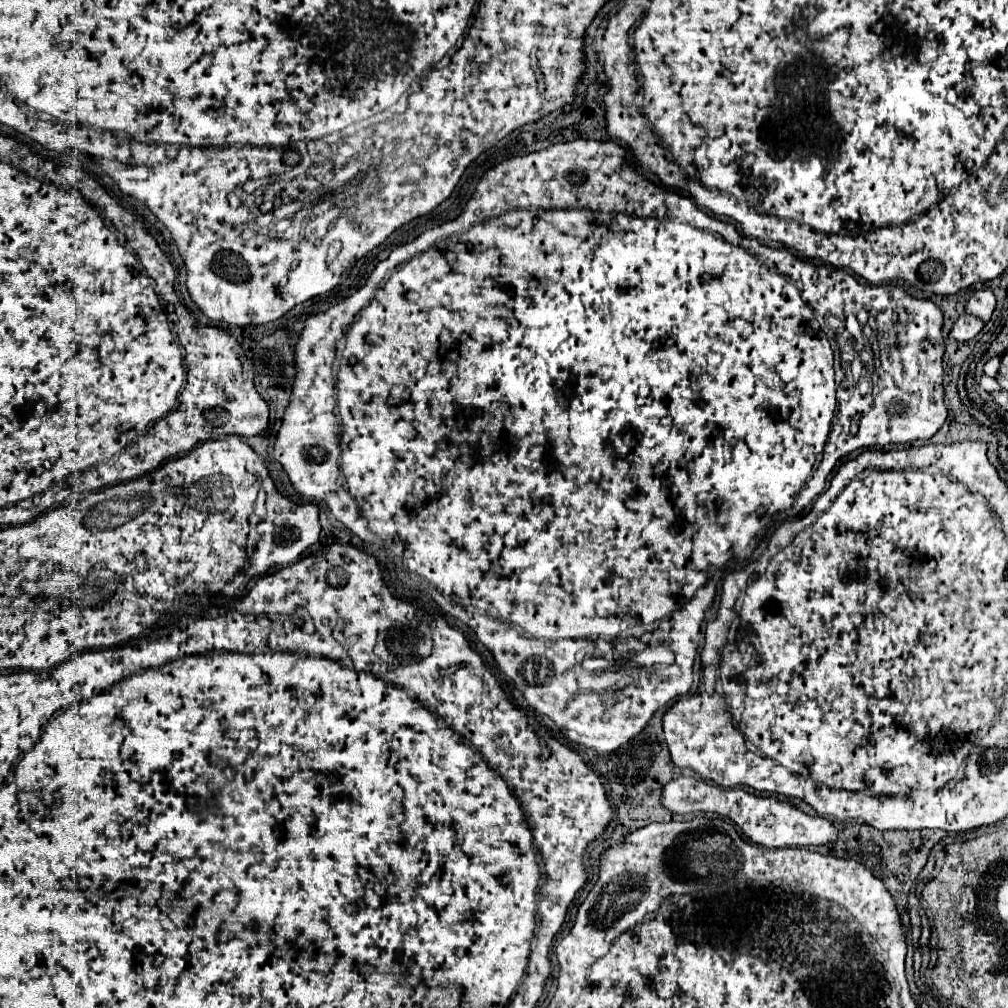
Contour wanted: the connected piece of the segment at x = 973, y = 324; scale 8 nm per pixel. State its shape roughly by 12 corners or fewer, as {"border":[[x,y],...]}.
{"border":[[969,313],[955,321],[951,335],[971,341],[985,323]]}

